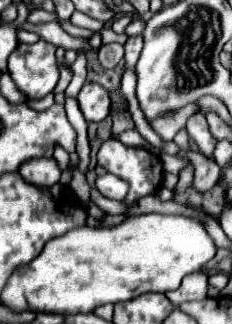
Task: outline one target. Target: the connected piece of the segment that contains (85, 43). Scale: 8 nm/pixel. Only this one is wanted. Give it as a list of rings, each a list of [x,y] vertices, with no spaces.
[[[27,21],[23,26],[20,26],[19,29],[35,32],[45,41],[54,44],[56,47],[63,47],[66,50],[82,49],[87,52],[91,49],[88,39],[70,36],[62,29],[61,25],[55,21],[37,25]]]

